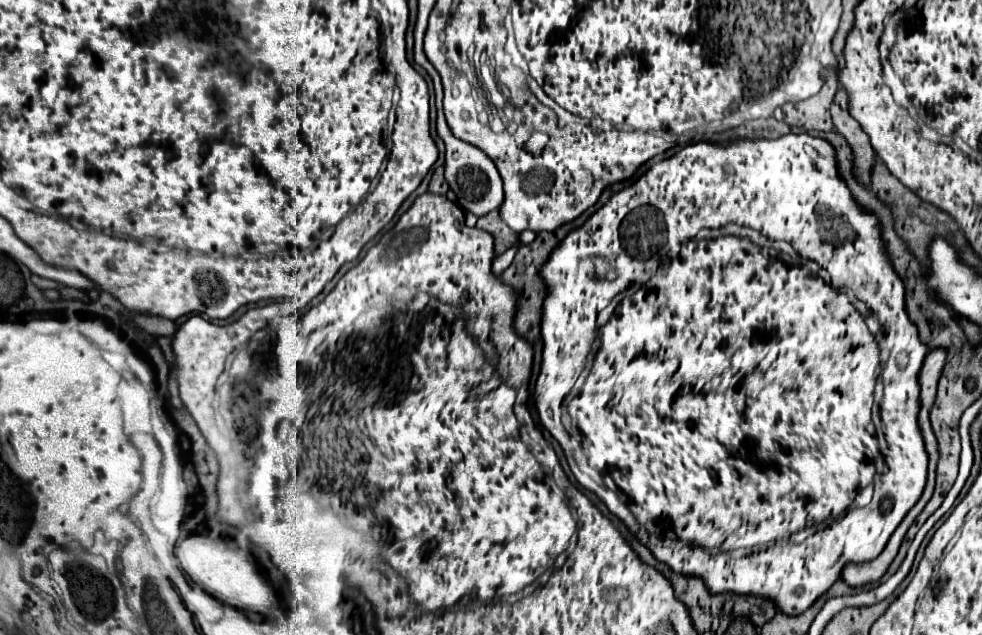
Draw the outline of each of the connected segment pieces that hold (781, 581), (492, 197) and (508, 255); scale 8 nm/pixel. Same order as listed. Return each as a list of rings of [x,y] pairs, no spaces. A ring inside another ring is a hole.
[[[788,134],[788,136],[782,136],[778,140],[746,140],[746,138],[742,138],[742,140],[736,140],[728,146],[718,146],[718,144],[710,144],[710,142],[698,142],[694,146],[686,146],[676,156],[662,160],[662,162],[656,162],[634,184],[630,184],[624,190],[620,190],[618,194],[614,194],[612,200],[604,208],[600,208],[596,214],[592,214],[582,228],[572,230],[562,240],[562,244],[556,248],[556,252],[550,254],[548,264],[542,266],[540,274],[548,282],[548,292],[550,292],[546,296],[544,308],[542,308],[544,356],[542,356],[542,370],[540,370],[540,376],[536,382],[536,392],[534,392],[534,400],[536,400],[540,420],[542,420],[544,428],[568,452],[565,454],[570,469],[580,485],[592,490],[594,494],[598,494],[600,500],[608,508],[622,508],[622,504],[626,508],[630,508],[634,512],[636,520],[640,520],[648,532],[646,546],[652,550],[652,554],[660,562],[666,562],[674,572],[700,576],[712,594],[734,592],[734,594],[760,594],[760,596],[772,598],[774,604],[782,612],[796,616],[796,614],[808,610],[814,604],[814,600],[818,596],[822,596],[842,576],[844,564],[868,562],[868,560],[876,558],[884,550],[888,538],[892,536],[896,526],[902,522],[906,512],[918,502],[918,498],[924,490],[924,484],[926,484],[928,456],[926,456],[924,442],[920,438],[920,428],[918,428],[918,408],[916,406],[918,406],[920,388],[916,384],[918,384],[918,372],[920,372],[920,366],[924,362],[928,348],[920,342],[916,326],[908,320],[906,304],[904,304],[904,284],[898,278],[898,274],[892,270],[892,264],[888,262],[888,256],[884,252],[884,242],[880,236],[878,220],[870,212],[864,212],[854,202],[854,198],[850,196],[846,182],[836,172],[834,148],[824,138],[816,138],[810,134]],[[730,222],[734,222],[738,226],[750,226],[772,242],[776,242],[776,240],[790,242],[792,248],[796,252],[800,252],[800,256],[808,258],[806,266],[811,272],[804,264],[792,264],[792,258],[774,258],[766,252],[760,252],[760,248],[754,246],[750,240],[710,240],[710,242],[694,240],[698,230],[722,228]],[[670,242],[680,242],[678,246],[686,244],[680,250],[680,256],[674,260],[666,260],[658,268],[656,276],[650,278],[648,288],[642,288],[642,290],[634,292],[632,296],[626,296],[620,302],[620,306],[616,308],[612,320],[606,326],[602,326],[602,330],[600,330],[600,326],[596,324],[600,310],[606,308],[616,294],[628,290],[628,282],[630,282],[628,278],[632,278],[632,260],[650,260],[652,256],[658,254],[658,250],[666,250],[666,246]],[[820,268],[830,274],[832,286],[824,284],[822,278],[816,276]],[[834,286],[838,286],[840,290],[852,292],[852,296],[856,300],[868,304],[868,310],[878,316],[880,326],[886,332],[886,338],[890,340],[890,344],[894,340],[894,344],[890,348],[890,356],[884,362],[882,374],[880,374],[880,348],[878,348],[878,342],[870,336],[864,316],[848,302],[846,294],[838,292]],[[598,332],[600,332],[600,346],[594,354],[592,372],[590,372],[590,376],[582,388],[582,394],[568,402],[568,414],[572,416],[572,428],[574,428],[574,434],[580,436],[580,440],[582,440],[582,452],[588,456],[587,463],[585,456],[579,449],[572,451],[570,436],[568,436],[566,428],[562,426],[562,400],[568,396],[576,378],[582,374],[582,370],[586,366],[588,352],[592,352],[592,348],[596,344]],[[808,374],[814,374],[814,422],[816,422],[816,442],[818,444],[814,444],[814,422],[808,422]],[[878,374],[880,374],[880,382],[884,384],[884,396],[880,402],[880,420],[884,426],[884,436],[888,440],[888,448],[882,450],[886,468],[884,468],[880,480],[874,484],[872,502],[864,508],[852,508],[846,512],[846,508],[852,504],[852,498],[858,494],[858,490],[866,488],[872,482],[872,478],[876,474],[874,460],[880,458],[874,424],[870,422],[870,412],[874,406],[872,392],[874,392],[874,384],[876,384]],[[812,524],[816,524],[816,528],[818,528],[814,534],[810,534],[802,542],[790,542],[790,536],[794,532],[804,530],[806,526],[812,526]],[[754,546],[760,546],[758,552],[748,552],[746,556],[740,556],[740,558],[730,554],[732,550],[754,548]]]
[[[446,152],[446,180],[450,188],[458,196],[458,204],[476,216],[484,216],[490,210],[500,208],[504,202],[504,192],[502,192],[502,180],[498,176],[496,166],[484,152]]]
[[[519,246],[509,248],[504,254],[496,257],[492,263],[492,273],[496,276],[500,275],[512,263]]]

